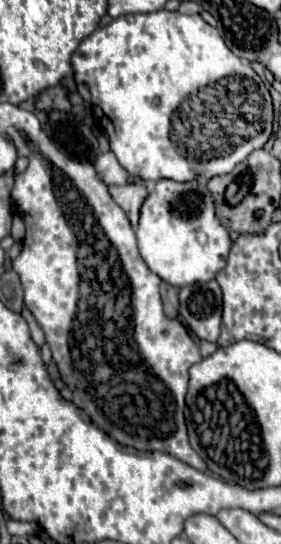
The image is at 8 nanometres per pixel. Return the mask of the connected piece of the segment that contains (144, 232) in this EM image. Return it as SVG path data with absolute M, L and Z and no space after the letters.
M205 178L183 184L175 180L159 180L141 208L137 242L139 254L149 270L177 288L213 280L225 266L231 248L229 230L217 224Z

